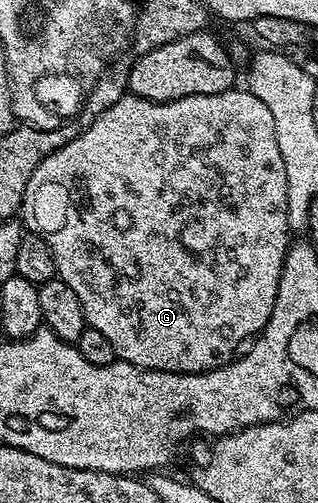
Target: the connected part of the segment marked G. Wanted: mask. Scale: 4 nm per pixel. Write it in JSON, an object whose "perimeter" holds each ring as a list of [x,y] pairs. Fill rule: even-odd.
{"perimeter":[[[235,87],[217,93],[216,95],[192,95],[184,99],[176,99],[175,101],[149,101],[143,97],[135,97],[133,95],[124,95],[112,107],[108,107],[108,111],[104,111],[104,115],[100,115],[96,119],[96,123],[92,123],[92,127],[85,129],[76,139],[66,144],[60,151],[53,152],[48,155],[48,159],[44,159],[44,163],[40,163],[40,167],[36,167],[36,171],[32,171],[32,179],[28,179],[28,187],[24,191],[24,199],[22,200],[22,208],[20,210],[20,220],[27,230],[31,233],[39,233],[44,239],[44,243],[48,243],[48,247],[52,251],[52,259],[56,263],[57,280],[68,283],[68,287],[72,287],[72,291],[76,291],[76,299],[80,299],[80,307],[86,316],[86,324],[89,328],[101,331],[102,334],[112,343],[112,351],[115,358],[120,361],[127,361],[130,365],[135,365],[141,369],[155,369],[156,371],[164,371],[165,373],[207,373],[213,369],[218,369],[222,365],[229,365],[235,356],[236,347],[245,337],[253,338],[255,335],[261,334],[262,329],[268,323],[268,319],[274,310],[276,303],[276,295],[278,294],[278,284],[280,283],[280,275],[282,274],[282,262],[288,256],[286,244],[292,240],[292,234],[288,225],[288,187],[285,183],[284,162],[280,157],[279,144],[276,143],[275,120],[272,119],[268,107],[264,107],[264,103],[260,103],[260,99],[256,99],[256,95],[247,91],[245,88]],[[118,113],[126,113],[126,115],[140,115],[140,113],[170,113],[170,123],[168,127],[160,127],[160,125],[150,125],[150,123],[120,123],[116,121]]]}

